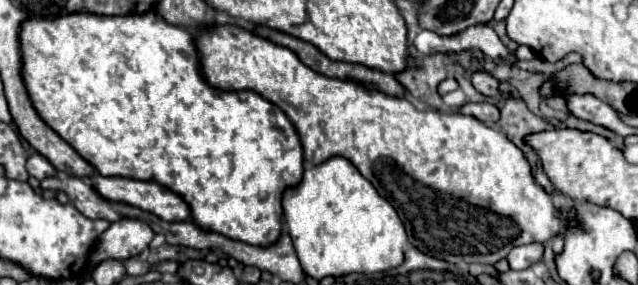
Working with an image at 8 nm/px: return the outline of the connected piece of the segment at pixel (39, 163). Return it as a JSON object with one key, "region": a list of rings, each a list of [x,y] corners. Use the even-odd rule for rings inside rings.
{"region":[[[32,153],[32,157],[30,157],[30,161],[26,163],[26,169],[28,169],[28,173],[32,175],[32,177],[36,177],[36,179],[46,179],[46,177],[56,177],[58,173],[56,173],[56,169],[50,165],[50,161],[48,159],[44,159],[42,155],[38,155],[38,153]]]}

